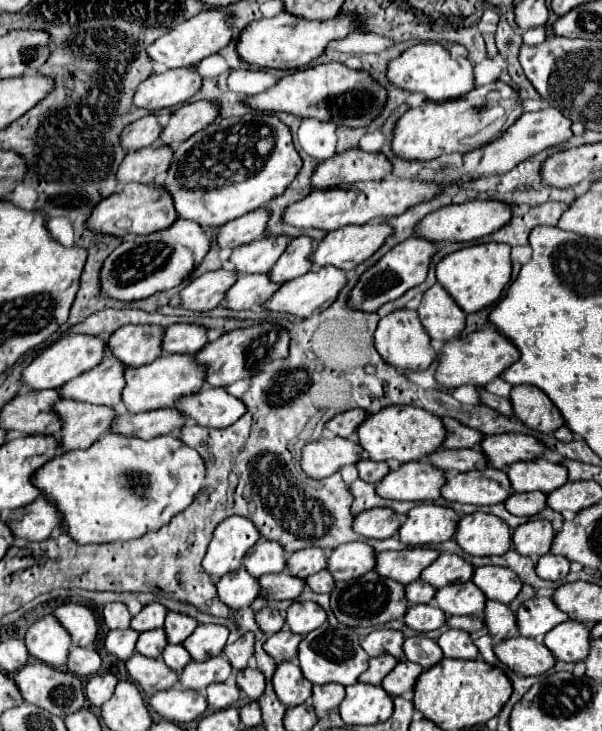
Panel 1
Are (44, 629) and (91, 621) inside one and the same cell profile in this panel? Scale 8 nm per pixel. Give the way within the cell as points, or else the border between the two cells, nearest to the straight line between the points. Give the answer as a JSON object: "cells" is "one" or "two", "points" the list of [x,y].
{"cells":"two","points":[[51,611],[68,632],[68,635],[71,635],[71,646]]}

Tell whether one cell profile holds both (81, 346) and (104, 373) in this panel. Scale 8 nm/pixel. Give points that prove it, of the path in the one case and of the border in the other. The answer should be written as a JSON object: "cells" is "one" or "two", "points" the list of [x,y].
{"cells":"two","points":[[61,388],[71,380],[81,376],[83,372],[87,372],[87,370],[102,364],[108,351]]}

